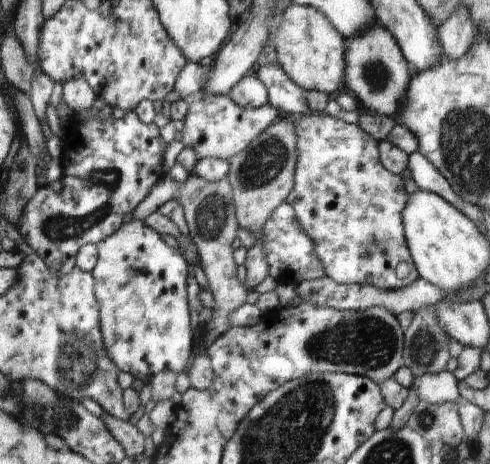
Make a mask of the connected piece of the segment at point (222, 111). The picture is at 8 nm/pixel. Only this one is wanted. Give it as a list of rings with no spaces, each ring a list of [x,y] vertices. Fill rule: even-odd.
[[[204,93],[197,101],[189,101],[188,112],[182,120],[184,127],[179,133],[179,139],[184,146],[194,148],[198,158],[228,160],[242,152],[258,134],[275,123],[280,118],[279,115],[282,115],[280,110],[270,103],[255,109],[240,108],[228,95]]]

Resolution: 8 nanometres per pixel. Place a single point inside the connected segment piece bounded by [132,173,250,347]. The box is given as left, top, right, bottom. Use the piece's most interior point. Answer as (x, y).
(210, 214)

